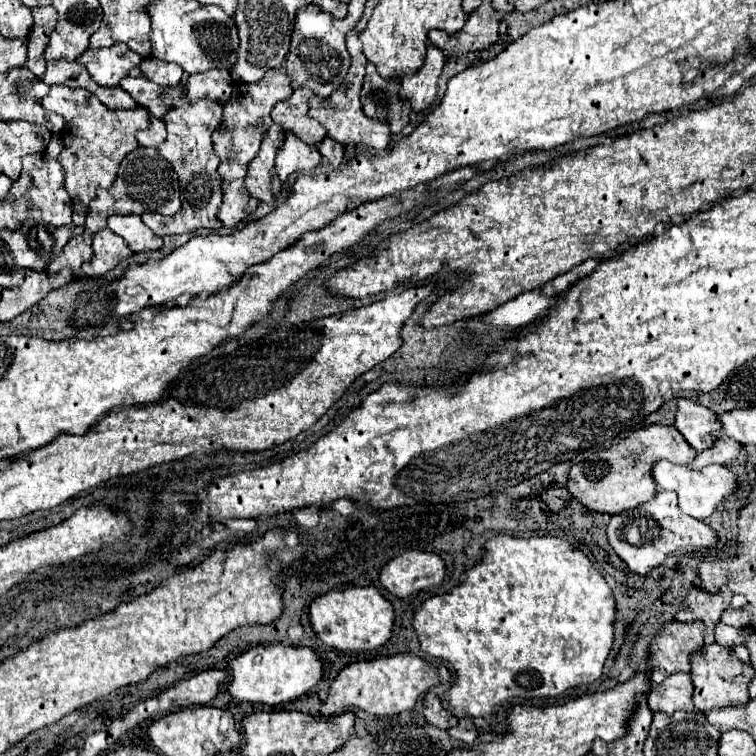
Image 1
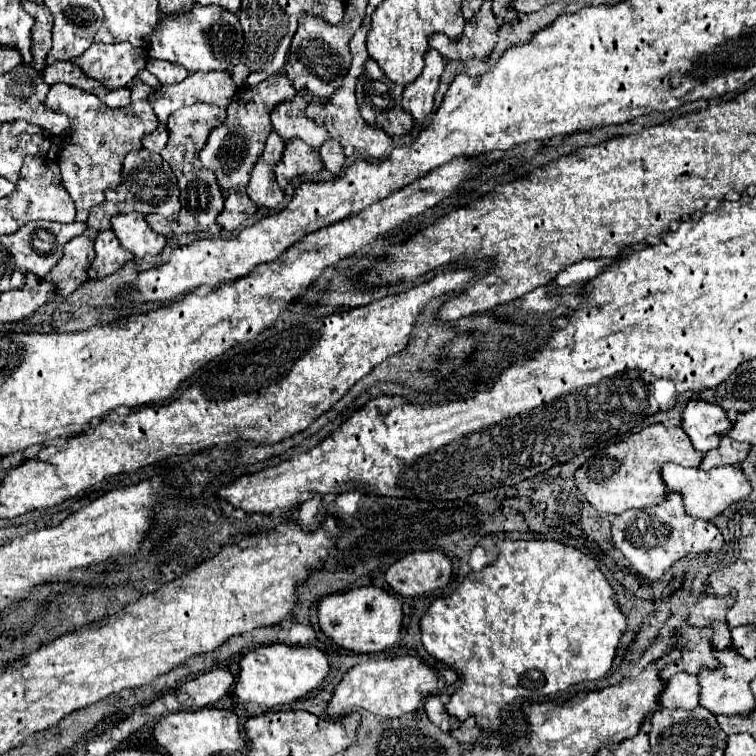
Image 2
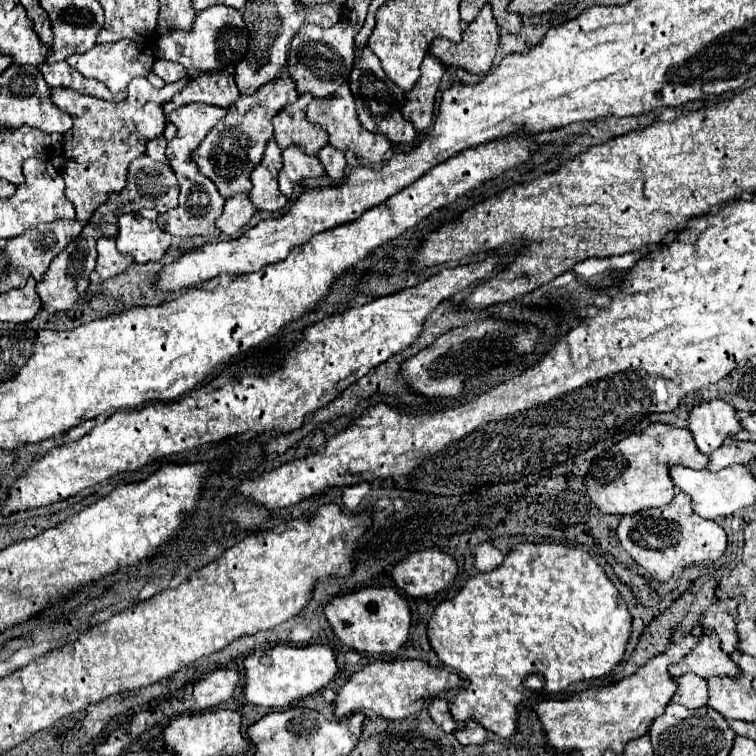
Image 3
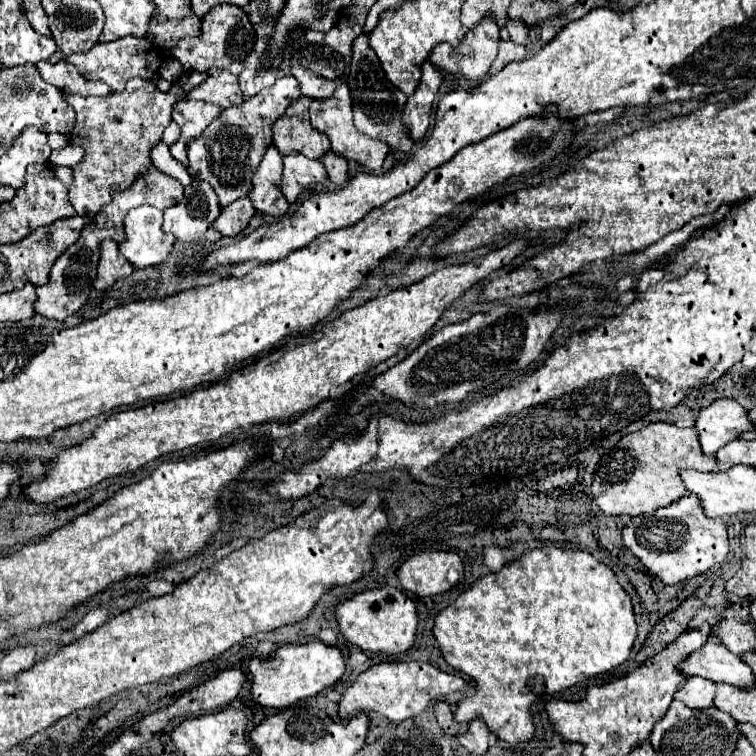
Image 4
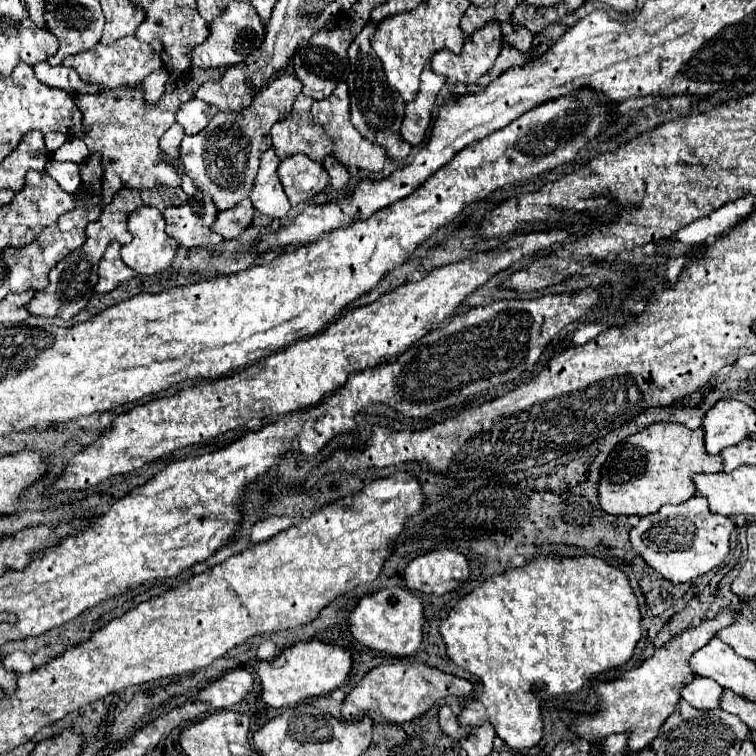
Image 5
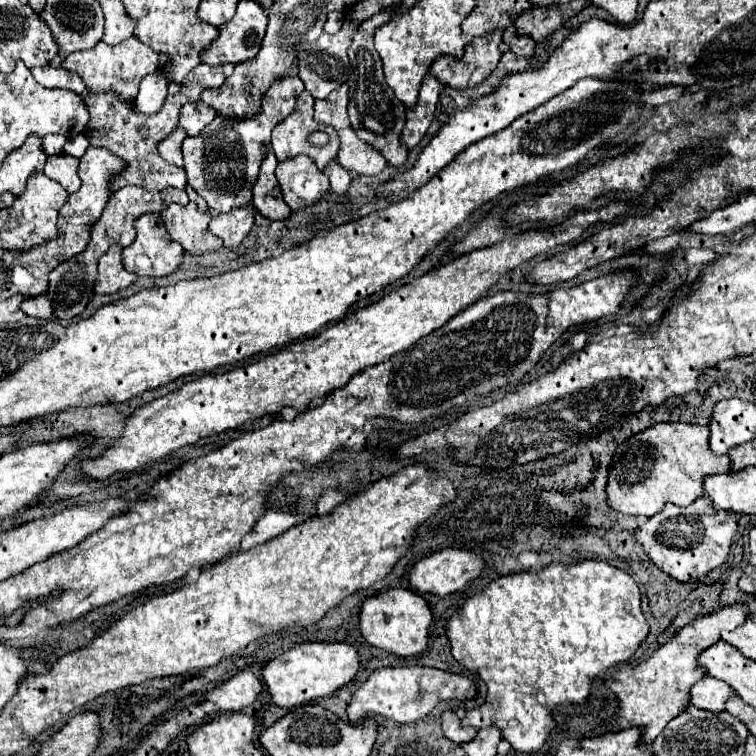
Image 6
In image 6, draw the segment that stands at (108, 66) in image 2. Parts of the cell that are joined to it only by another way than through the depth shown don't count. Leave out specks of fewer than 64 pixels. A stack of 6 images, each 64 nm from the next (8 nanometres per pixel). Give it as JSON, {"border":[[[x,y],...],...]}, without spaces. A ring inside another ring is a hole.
{"border":[[[130,36],[128,40],[124,40],[116,46],[108,46],[108,44],[100,42],[100,44],[96,44],[96,48],[74,52],[62,60],[62,66],[70,72],[76,72],[84,80],[84,84],[90,92],[114,90],[114,92],[122,94],[126,100],[134,100],[140,80],[158,68],[158,56],[156,56],[156,52],[152,52],[152,48],[142,44],[136,36]]]}

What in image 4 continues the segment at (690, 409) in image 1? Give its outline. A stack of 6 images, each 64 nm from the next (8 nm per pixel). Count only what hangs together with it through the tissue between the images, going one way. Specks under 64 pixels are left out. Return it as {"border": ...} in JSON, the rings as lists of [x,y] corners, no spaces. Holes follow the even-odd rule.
{"border":[[[722,398],[700,410],[696,418],[696,430],[702,452],[716,454],[718,448],[730,440],[736,440],[742,432],[752,430],[752,422],[736,400]]]}

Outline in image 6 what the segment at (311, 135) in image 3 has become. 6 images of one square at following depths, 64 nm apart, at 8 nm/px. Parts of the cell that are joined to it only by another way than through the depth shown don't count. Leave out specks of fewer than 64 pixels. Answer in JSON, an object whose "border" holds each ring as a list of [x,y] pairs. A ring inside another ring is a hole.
{"border":[[[302,92],[296,100],[294,112],[272,130],[272,150],[280,162],[298,154],[306,154],[322,170],[338,154],[338,136],[330,132],[330,142],[322,148],[308,144],[308,136],[316,130],[322,130],[322,126],[312,118],[312,106],[314,98],[308,96],[308,92]]]}

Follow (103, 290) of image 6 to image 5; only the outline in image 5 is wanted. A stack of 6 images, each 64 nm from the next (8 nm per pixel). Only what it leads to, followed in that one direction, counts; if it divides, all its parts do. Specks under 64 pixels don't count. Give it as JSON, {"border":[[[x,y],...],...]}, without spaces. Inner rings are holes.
{"border":[[[116,242],[108,244],[108,248],[100,260],[98,276],[100,276],[100,280],[96,284],[98,294],[106,294],[106,292],[114,290],[122,280],[130,280],[136,276],[136,272],[132,272],[132,268],[128,268],[120,260],[120,244],[116,244]]]}

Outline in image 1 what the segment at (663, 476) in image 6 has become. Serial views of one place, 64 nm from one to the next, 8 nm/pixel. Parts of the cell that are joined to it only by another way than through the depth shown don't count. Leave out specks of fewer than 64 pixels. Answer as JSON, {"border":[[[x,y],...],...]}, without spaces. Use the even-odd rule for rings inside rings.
{"border":[[[650,424],[632,432],[628,438],[620,440],[618,444],[600,450],[584,462],[578,462],[568,472],[568,492],[572,498],[580,500],[592,512],[606,512],[618,514],[630,508],[644,504],[646,500],[656,496],[656,484],[650,474],[650,468],[656,460],[670,460],[672,464],[688,464],[696,452],[690,444],[680,436],[674,426]]]}

